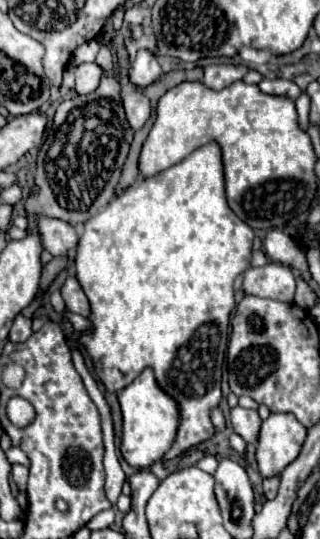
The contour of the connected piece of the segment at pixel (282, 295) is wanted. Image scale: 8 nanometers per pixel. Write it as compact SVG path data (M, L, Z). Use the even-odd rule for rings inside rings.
M271 261L263 267L249 267L245 271L243 291L255 297L267 297L275 301L293 301L295 277L287 265Z

